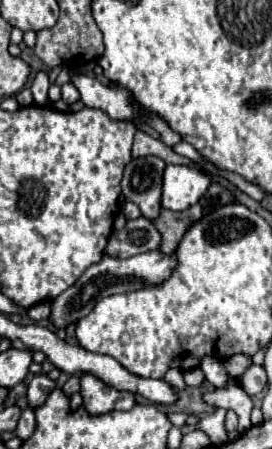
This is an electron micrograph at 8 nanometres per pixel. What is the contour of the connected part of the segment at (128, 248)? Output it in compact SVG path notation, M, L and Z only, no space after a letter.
M139 217L127 221L123 231L113 233L109 237L109 245L105 253L113 253L113 257L133 257L145 251L153 251L161 245L161 233L157 231L155 223L147 217Z

